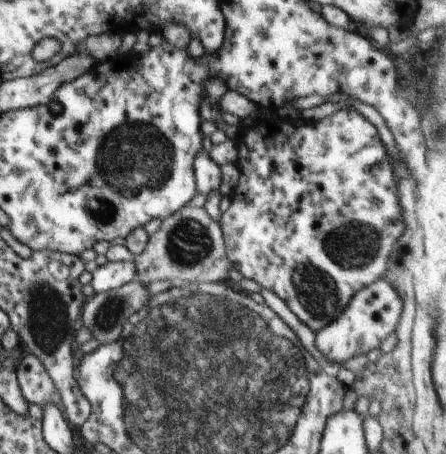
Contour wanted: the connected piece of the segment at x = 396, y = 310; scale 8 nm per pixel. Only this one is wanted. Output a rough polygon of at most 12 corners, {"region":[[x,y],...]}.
{"region":[[379,279],[316,332],[326,361],[369,354],[396,330],[401,295]]}

